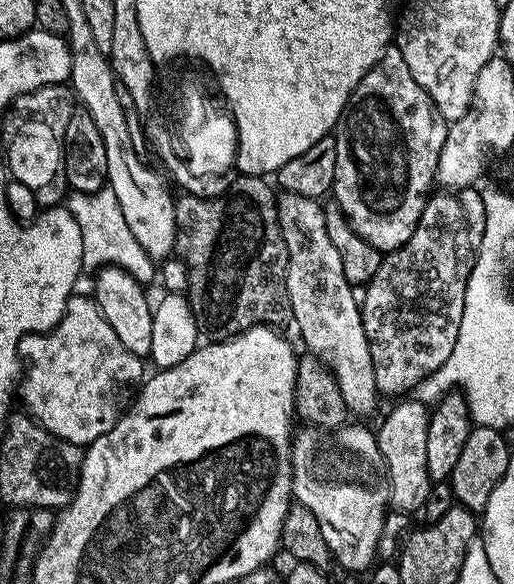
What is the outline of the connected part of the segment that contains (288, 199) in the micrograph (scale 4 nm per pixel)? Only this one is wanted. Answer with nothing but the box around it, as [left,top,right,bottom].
[278,191,381,415]

